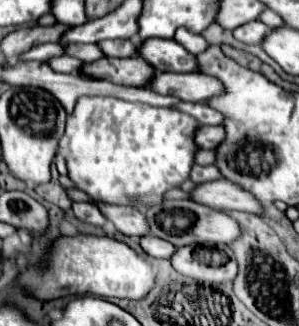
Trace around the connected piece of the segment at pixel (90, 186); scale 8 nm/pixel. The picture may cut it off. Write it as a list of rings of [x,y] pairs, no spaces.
[[[79,97],[73,113],[67,117],[67,127],[59,139],[59,149],[65,149],[65,163],[69,179],[75,187],[87,193],[97,203],[123,205],[145,211],[163,203],[169,189],[181,187],[189,179],[191,167],[195,165],[195,153],[199,151],[195,143],[195,133],[199,123],[177,111],[175,107],[151,107],[145,103],[129,103],[117,97]]]

